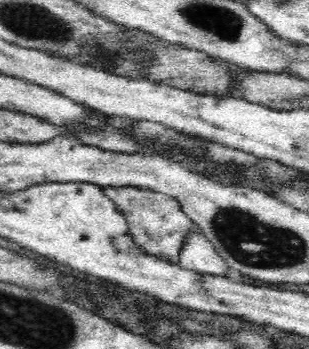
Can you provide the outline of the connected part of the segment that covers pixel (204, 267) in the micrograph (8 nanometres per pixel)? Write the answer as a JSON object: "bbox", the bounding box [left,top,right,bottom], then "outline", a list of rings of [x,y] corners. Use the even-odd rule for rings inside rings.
{"bbox":[178,231,229,276],"outline":[[[200,231],[189,236],[189,241],[181,249],[178,265],[202,275],[224,276],[225,272],[229,272],[226,260],[217,254]]]}

